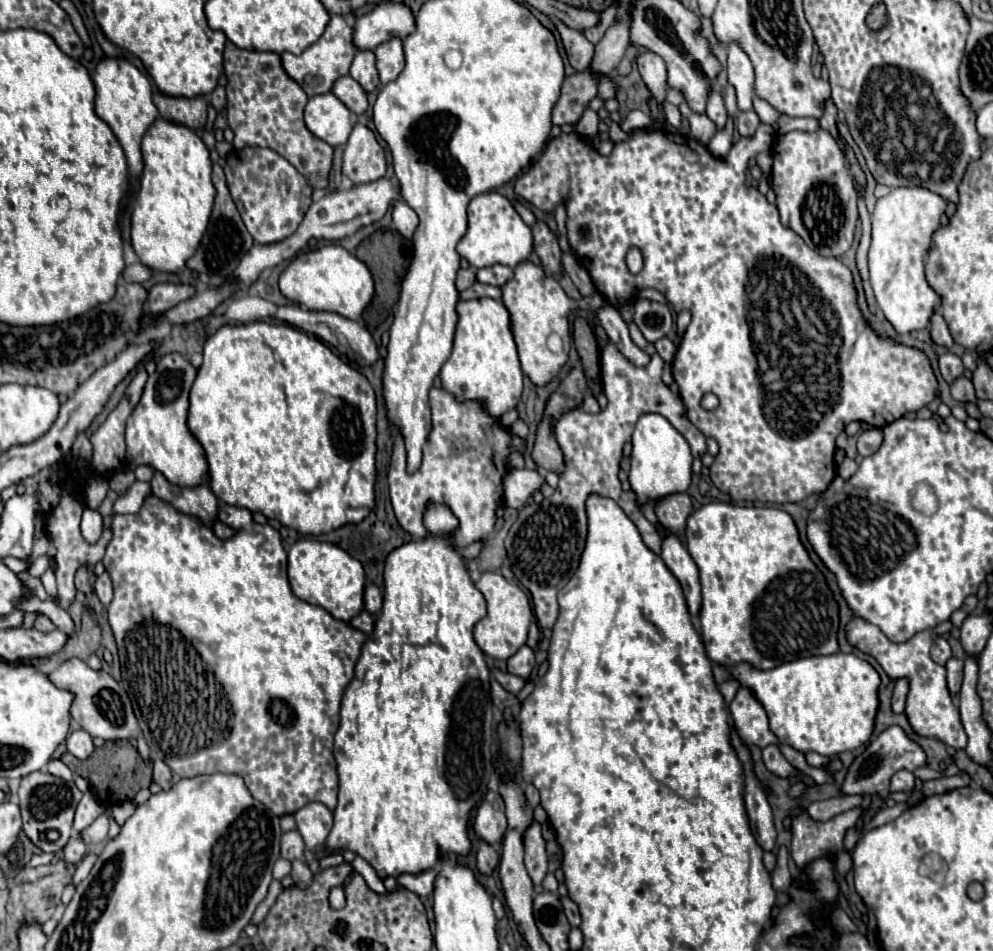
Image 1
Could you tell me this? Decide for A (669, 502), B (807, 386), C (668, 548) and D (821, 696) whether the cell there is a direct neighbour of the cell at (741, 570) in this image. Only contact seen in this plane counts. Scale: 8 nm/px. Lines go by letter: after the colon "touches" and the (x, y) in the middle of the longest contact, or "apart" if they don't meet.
A: touches (685, 526)
B: touches (754, 503)
C: touches (698, 577)
D: touches (782, 662)

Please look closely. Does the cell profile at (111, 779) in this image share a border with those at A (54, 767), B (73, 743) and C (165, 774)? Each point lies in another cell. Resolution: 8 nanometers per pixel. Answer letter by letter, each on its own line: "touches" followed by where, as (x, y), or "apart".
A: touches (67, 766)
B: touches (80, 758)
C: touches (152, 770)

